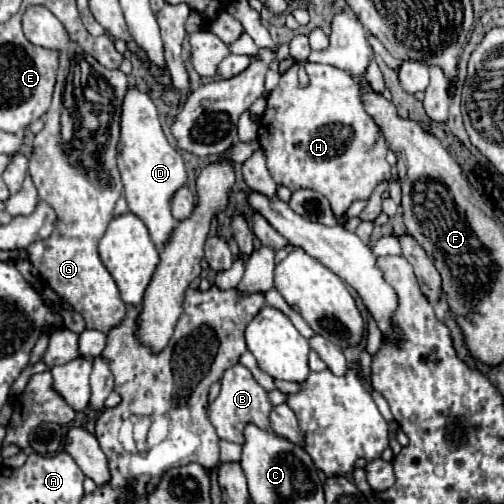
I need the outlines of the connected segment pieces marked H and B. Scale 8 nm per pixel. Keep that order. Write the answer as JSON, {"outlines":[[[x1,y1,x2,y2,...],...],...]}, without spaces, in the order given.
{"outlines":[[[306,63,306,73,310,75,306,87,302,87,298,81,298,65,290,67,280,77,278,87,266,99,268,105,260,117,258,143,266,155,268,171,278,185,286,185,290,191,300,187,314,189,330,201,336,215,344,215,354,201,368,199,378,181,390,179,392,167,386,161,388,147,384,143,382,131,364,111,358,83,350,73,320,63]],[[238,363,224,373,220,383,222,383,220,395,208,407,208,417,210,417,212,425,216,427,216,433,220,439,244,445,244,425,248,425,248,421,252,421,254,425,260,425,260,429,270,429,268,417,270,417,274,405,270,403,268,393,256,383,250,369,246,369,244,365]]]}

